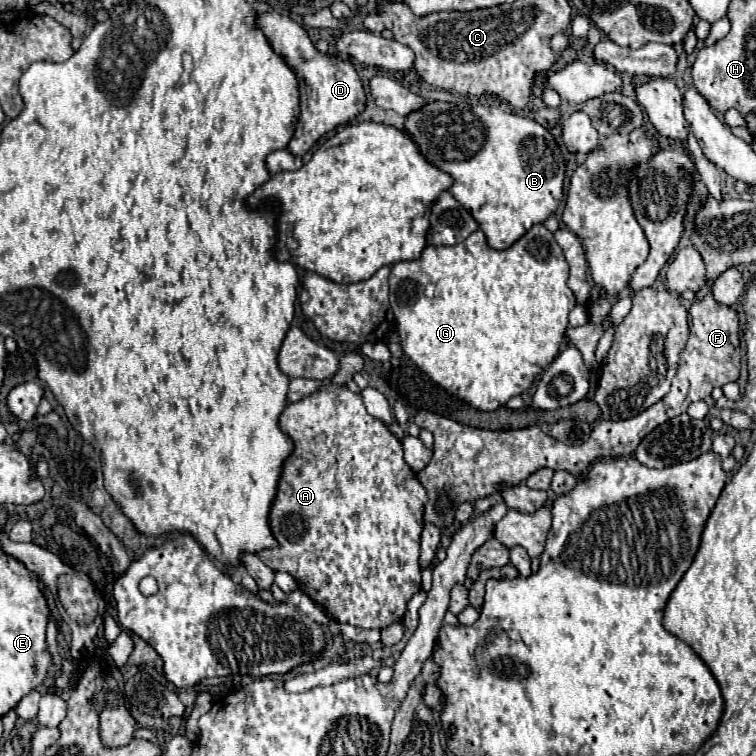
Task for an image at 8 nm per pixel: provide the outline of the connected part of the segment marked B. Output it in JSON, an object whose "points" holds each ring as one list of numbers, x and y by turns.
{"points":[[430,102,426,104,426,108,420,108,418,112,410,112,410,116,406,116,404,120,404,130,408,132,408,136,414,140,414,144,418,144,418,150,422,152,422,156,434,164,436,168,440,168,442,172,450,174,454,178,454,184,448,188,448,192,474,216,474,220,478,222,480,230,488,236,488,246,494,248,494,250,504,250,504,248,510,248,520,236,524,236,534,224,540,224,544,222,548,216,554,214,554,210,558,208,560,200,562,200,562,182,564,182,564,158,562,158,562,152,558,148,558,144,554,142,554,138,550,136,550,132,540,126,536,120,532,118,522,118,522,116,516,116,512,112,502,112,500,108,496,106,470,106,470,108,464,108,464,104,454,104,454,102]]}

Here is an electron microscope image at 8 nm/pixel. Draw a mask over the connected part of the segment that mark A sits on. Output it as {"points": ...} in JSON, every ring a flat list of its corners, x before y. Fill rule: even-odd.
{"points":[[330,380,324,382,324,386,318,392,314,392,312,396,306,396,300,402,288,404,280,416,280,428,294,440,294,452,290,454,290,458,284,464,284,472,282,472,282,478,278,484,278,496,270,510,270,526,272,526,276,540,280,542,280,548,262,550,258,554,260,560,274,572,278,572,278,570,288,572,298,582,298,588,306,596,310,596,318,606,322,606,328,612,328,616,332,616,336,622,342,622,342,624,348,622,358,628,378,628,378,630,386,628,394,622,400,622,406,612,406,604,408,604,410,596,414,596,420,590,418,550,420,550,420,532,424,528,422,514,424,514,424,504,428,500,426,488,420,484,414,470,402,458,402,442,388,430,388,426,382,420,378,420,366,412,360,394,350,392,346,386,332,384]]}

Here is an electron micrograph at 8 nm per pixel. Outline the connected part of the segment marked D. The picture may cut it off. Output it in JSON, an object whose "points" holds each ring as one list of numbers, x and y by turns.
{"points":[[268,10,268,12,258,12,254,24,262,30,262,34,270,42,272,50,278,56,282,56,284,62,298,76,302,112,300,112,300,120,296,124,296,132,288,144,288,150,296,156,304,156,326,132,334,130,340,124,346,124,348,120,354,120,364,110,366,92,364,92,362,80,350,62,320,54,314,48,306,30,298,22,294,22,286,16,280,16,274,10]]}

